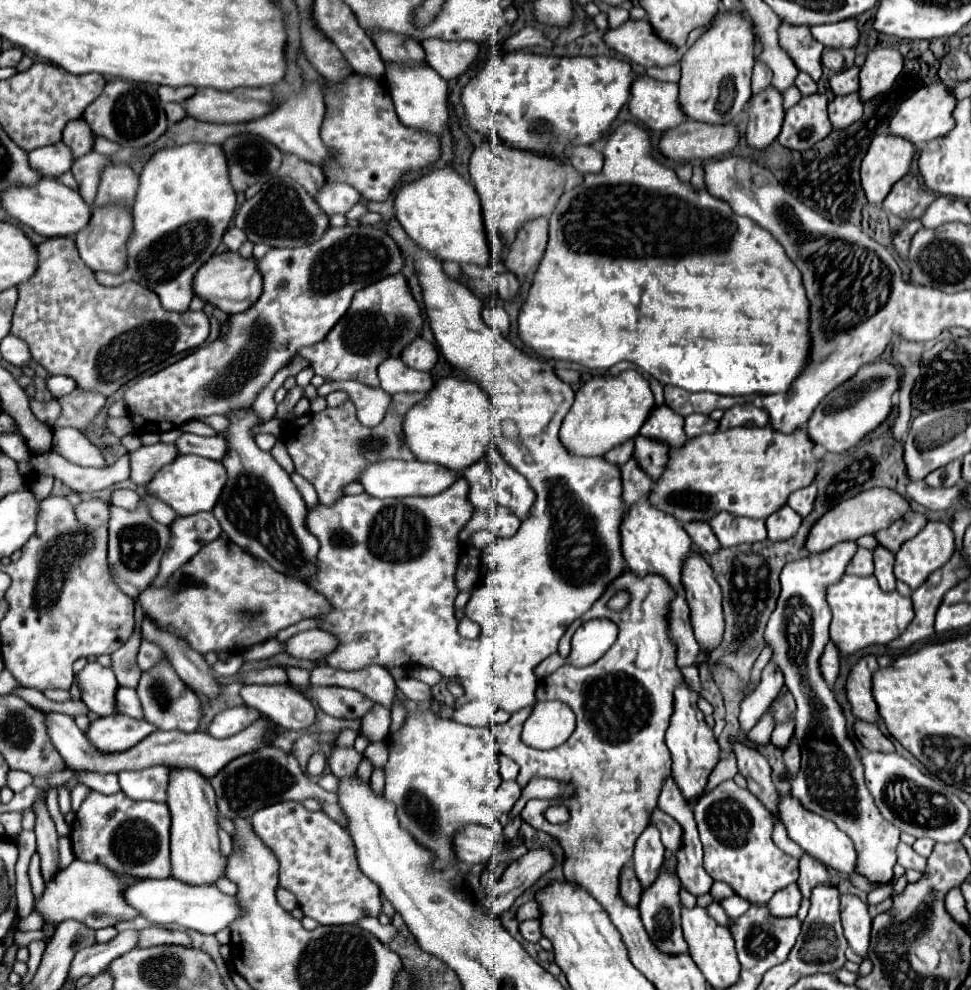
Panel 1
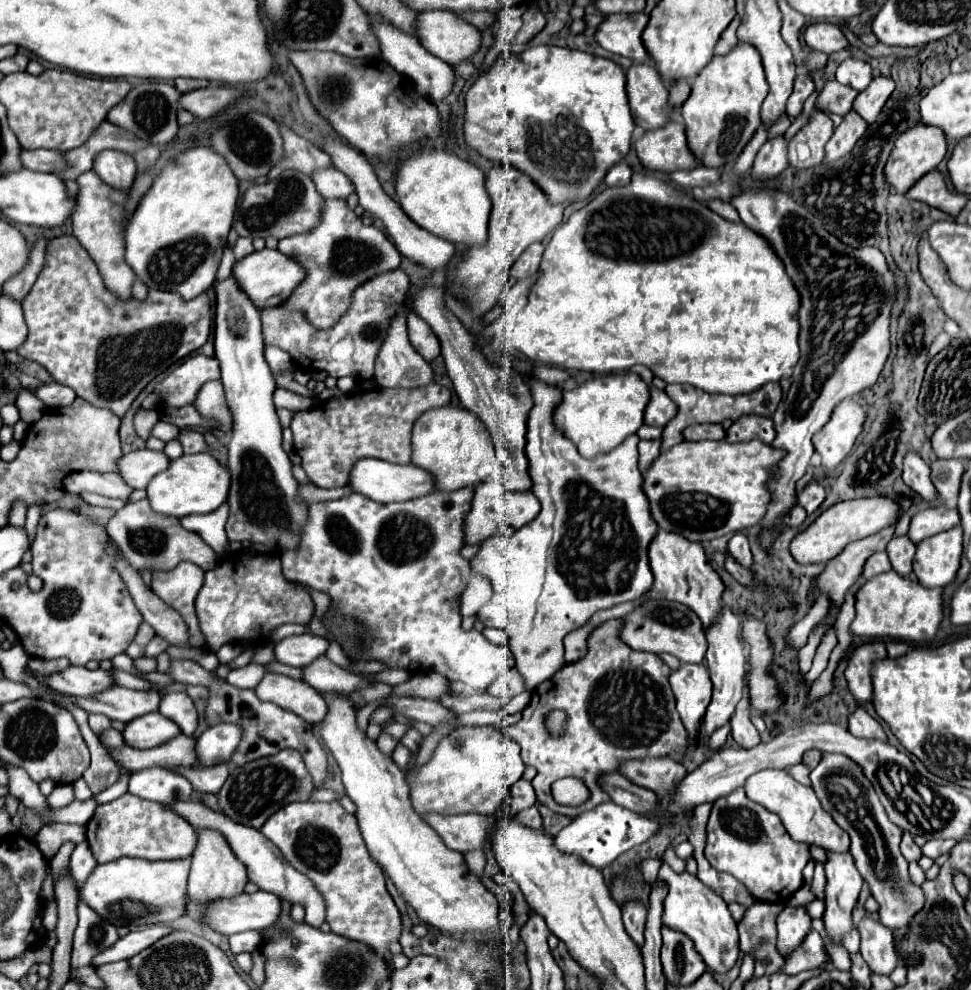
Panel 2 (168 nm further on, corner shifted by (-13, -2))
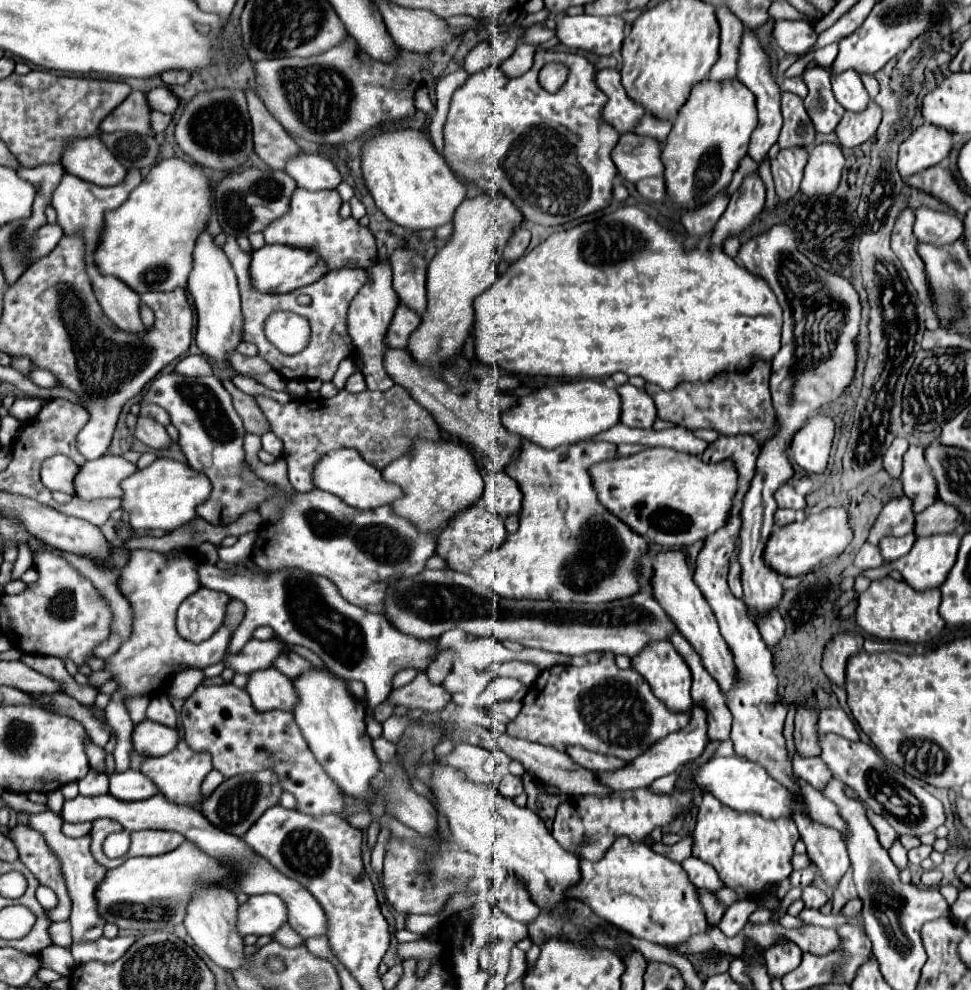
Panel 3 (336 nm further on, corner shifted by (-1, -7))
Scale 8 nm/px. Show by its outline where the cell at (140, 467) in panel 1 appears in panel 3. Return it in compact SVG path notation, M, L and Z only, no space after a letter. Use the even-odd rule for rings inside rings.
M102 455L100 459L86 461L74 479L74 495L84 501L122 497L120 483L134 471L134 463L116 455Z

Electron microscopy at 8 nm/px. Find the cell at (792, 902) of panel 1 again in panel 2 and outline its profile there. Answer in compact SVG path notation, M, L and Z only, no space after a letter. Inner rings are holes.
M784 906L776 916L778 924L778 950L782 954L792 952L808 934L812 918L808 916L806 906Z

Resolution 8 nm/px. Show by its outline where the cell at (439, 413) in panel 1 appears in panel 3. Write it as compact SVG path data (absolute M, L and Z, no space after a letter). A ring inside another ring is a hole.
M416 443L412 455L404 455L382 469L382 477L402 489L402 497L392 501L394 515L408 519L420 533L440 533L452 515L472 507L484 491L484 481L478 473L472 453L460 443Z

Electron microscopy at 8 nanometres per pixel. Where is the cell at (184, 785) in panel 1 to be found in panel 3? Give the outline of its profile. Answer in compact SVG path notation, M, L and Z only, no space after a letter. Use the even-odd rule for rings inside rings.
M202 887L196 891L192 903L188 905L188 915L184 925L194 943L222 969L234 973L236 969L244 969L248 959L244 955L244 937L236 929L238 901L236 895L222 887Z

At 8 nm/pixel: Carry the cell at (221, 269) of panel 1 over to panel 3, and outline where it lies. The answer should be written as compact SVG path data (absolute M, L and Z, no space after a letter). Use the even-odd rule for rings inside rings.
M264 245L262 249L252 253L252 265L250 265L250 275L252 275L252 285L258 291L264 293L288 293L294 291L296 287L304 287L310 283L316 283L328 273L328 265L324 259L312 251L312 249L300 249L300 247L290 247L290 245Z

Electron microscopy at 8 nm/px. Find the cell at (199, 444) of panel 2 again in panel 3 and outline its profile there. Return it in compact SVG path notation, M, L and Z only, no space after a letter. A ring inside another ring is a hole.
M138 415L138 423L136 423L134 435L142 443L146 443L148 447L154 447L154 449L166 449L172 443L168 433L166 433L166 429L160 423L156 423L150 417L142 417L142 415Z

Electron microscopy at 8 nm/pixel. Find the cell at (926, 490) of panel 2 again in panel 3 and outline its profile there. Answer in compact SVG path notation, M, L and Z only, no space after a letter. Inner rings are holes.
M898 437L892 441L892 445L888 447L888 451L884 453L884 469L892 475L892 477L900 477L902 471L902 457L908 449L908 441Z

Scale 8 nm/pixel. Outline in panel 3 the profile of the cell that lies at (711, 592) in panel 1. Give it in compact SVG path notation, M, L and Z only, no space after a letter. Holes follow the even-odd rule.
M692 705L692 719L688 723L688 727L684 731L676 731L664 739L660 739L658 743L654 743L652 747L648 747L642 755L638 755L636 759L628 761L624 767L616 769L616 771L594 771L596 779L614 789L614 791L622 791L622 789L638 789L638 787L648 787L654 779L662 777L662 775L670 775L674 773L678 767L688 765L688 761L694 761L696 757L702 755L706 743L708 743L708 735L706 735L706 717L700 705Z

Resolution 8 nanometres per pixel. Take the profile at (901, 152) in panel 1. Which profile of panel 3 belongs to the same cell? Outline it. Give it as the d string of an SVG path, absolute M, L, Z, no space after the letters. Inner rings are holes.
M924 123L900 145L898 171L900 175L910 177L916 171L924 171L926 167L938 165L950 155L952 147L954 137L950 131Z

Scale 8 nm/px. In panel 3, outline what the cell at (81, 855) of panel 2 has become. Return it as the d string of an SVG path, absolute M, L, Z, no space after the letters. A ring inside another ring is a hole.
M44 811L38 815L30 815L30 827L40 831L48 845L52 847L52 851L58 855L58 859L62 861L62 871L66 877L66 885L68 885L68 893L72 899L72 915L70 915L70 923L72 923L72 939L74 943L78 941L92 941L98 939L102 935L102 927L104 927L104 919L100 919L98 913L98 903L96 903L96 887L102 883L106 869L94 861L92 853L90 853L90 835L78 837L78 839L70 839L66 837L60 827L60 815L52 813L52 811Z

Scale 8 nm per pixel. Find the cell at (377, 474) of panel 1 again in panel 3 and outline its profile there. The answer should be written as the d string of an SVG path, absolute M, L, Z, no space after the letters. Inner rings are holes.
M334 449L334 451L328 451L322 459L318 459L312 471L312 483L314 487L336 495L346 505L356 509L374 509L380 505L388 505L402 495L400 487L392 483L384 483L382 473L374 469L370 463L366 463L360 457L360 453L354 449Z

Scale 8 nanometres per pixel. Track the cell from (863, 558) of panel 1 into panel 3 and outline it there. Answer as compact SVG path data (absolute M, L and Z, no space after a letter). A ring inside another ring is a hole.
M866 541L866 543L862 545L862 549L858 551L854 563L856 563L856 567L862 567L862 569L880 567L880 565L884 563L884 559L882 559L882 555L880 555L880 547Z

